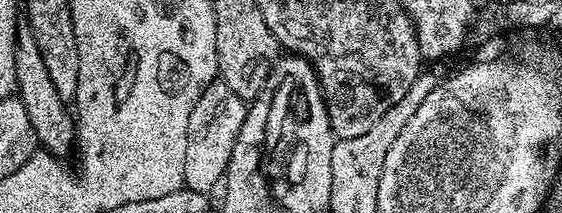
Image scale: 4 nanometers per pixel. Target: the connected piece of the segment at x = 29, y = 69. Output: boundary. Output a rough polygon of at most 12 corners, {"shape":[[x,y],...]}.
{"shape":[[16,30],[16,84],[39,147],[68,158],[76,121],[34,34]]}

